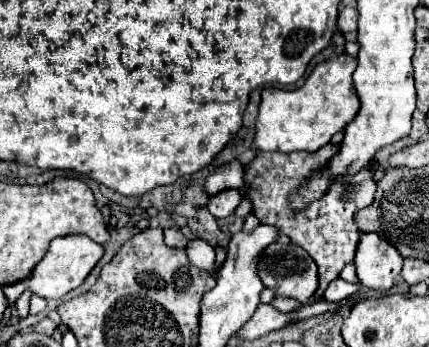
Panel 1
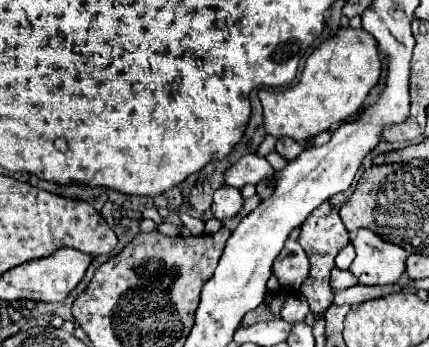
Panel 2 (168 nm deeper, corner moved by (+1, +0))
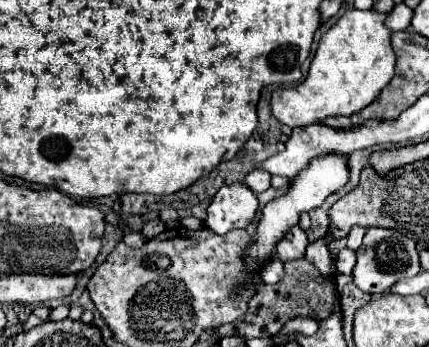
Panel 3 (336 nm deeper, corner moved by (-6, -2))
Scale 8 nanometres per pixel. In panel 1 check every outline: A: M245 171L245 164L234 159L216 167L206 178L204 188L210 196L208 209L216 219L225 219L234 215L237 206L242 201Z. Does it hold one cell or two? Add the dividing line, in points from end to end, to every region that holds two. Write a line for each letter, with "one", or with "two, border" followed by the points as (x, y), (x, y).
A: two, border (242, 191), (238, 188), (230, 187), (213, 193), (210, 196)

